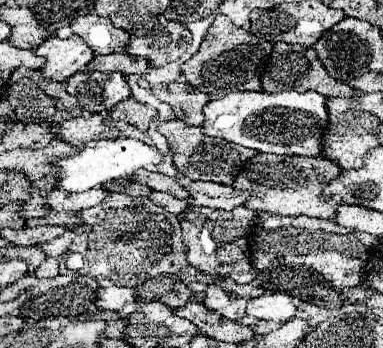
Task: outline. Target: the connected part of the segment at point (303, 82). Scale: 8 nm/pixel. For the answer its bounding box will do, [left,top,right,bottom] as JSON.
[261,42,357,98]

